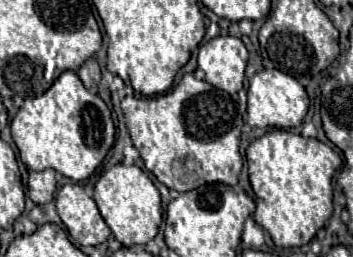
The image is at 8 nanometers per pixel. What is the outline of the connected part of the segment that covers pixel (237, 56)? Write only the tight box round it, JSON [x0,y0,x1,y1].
[198,36,248,94]

